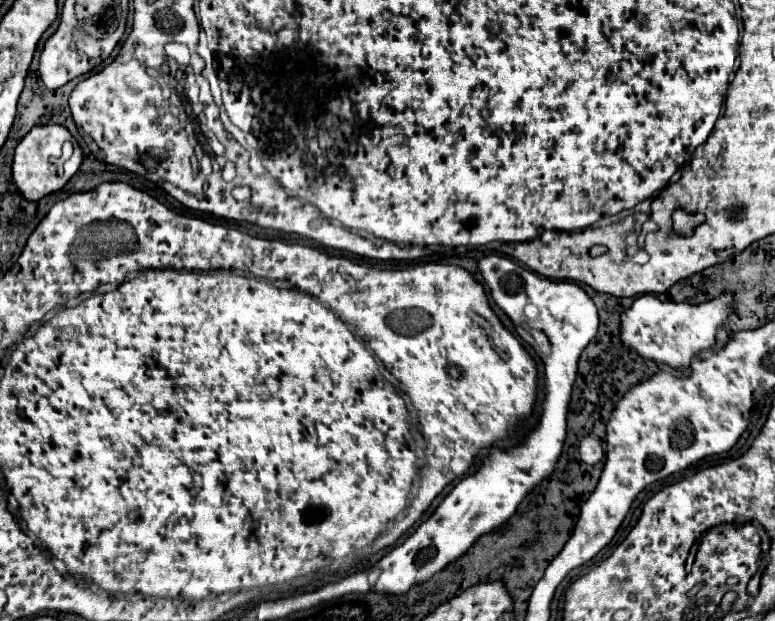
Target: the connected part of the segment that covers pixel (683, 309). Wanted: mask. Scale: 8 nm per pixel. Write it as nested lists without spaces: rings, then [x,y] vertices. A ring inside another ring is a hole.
[[[724,292],[722,296],[700,306],[662,302],[654,296],[642,296],[634,302],[630,310],[622,314],[622,342],[644,358],[668,364],[674,370],[682,370],[692,362],[692,356],[696,352],[714,346],[716,330],[726,322],[730,314],[730,304],[730,292]]]

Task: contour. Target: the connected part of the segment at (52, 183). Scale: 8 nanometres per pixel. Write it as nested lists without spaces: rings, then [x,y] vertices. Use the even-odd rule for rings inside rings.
[[[52,124],[52,126],[36,126],[16,146],[14,164],[12,164],[12,180],[14,180],[14,184],[16,184],[16,188],[18,188],[22,198],[26,198],[30,202],[38,202],[40,198],[44,198],[44,196],[48,196],[48,194],[52,194],[56,190],[62,190],[66,186],[66,182],[78,172],[80,162],[82,162],[82,150],[80,150],[78,142],[74,140],[74,136],[64,126],[56,126],[56,124]],[[66,140],[70,140],[74,144],[74,156],[66,162],[64,176],[58,176],[52,160],[62,156],[62,144]]]

